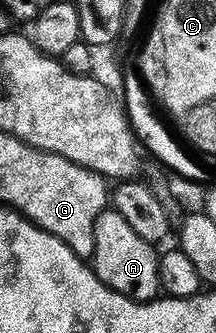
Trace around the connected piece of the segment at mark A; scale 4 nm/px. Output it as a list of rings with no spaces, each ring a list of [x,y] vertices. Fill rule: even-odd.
[[[113,206],[96,218],[96,230],[92,230],[93,245],[89,263],[96,278],[104,282],[116,294],[124,294],[129,300],[157,300],[162,292],[160,266],[158,265],[159,249],[153,243],[136,234],[122,213]]]

